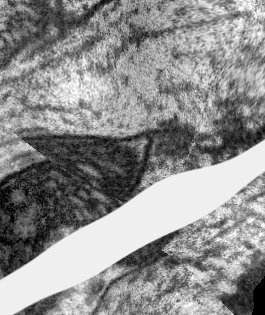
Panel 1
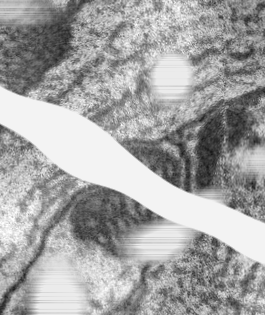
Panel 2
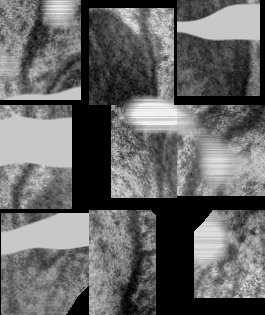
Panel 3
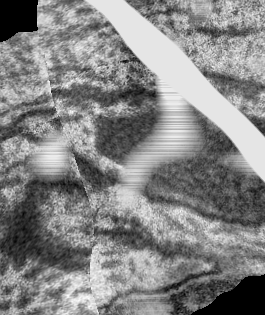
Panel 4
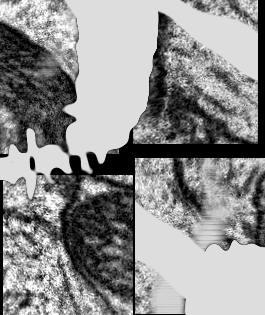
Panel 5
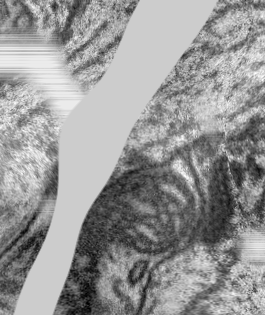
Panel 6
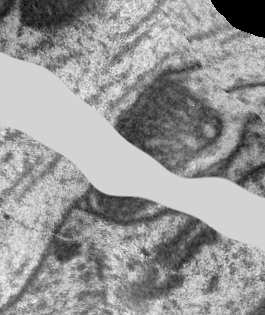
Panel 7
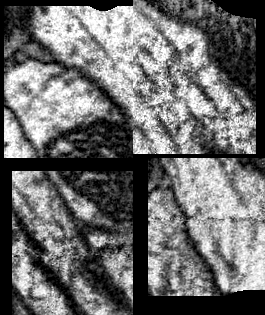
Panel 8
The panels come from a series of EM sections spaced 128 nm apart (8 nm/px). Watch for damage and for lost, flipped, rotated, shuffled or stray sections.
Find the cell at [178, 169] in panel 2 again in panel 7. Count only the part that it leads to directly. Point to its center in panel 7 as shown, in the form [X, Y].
[216, 102]

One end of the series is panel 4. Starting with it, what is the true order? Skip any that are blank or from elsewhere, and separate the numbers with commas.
4, 3, 5, 1, 6, 2, 7, 8

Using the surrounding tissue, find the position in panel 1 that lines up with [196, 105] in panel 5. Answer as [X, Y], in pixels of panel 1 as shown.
[179, 109]

